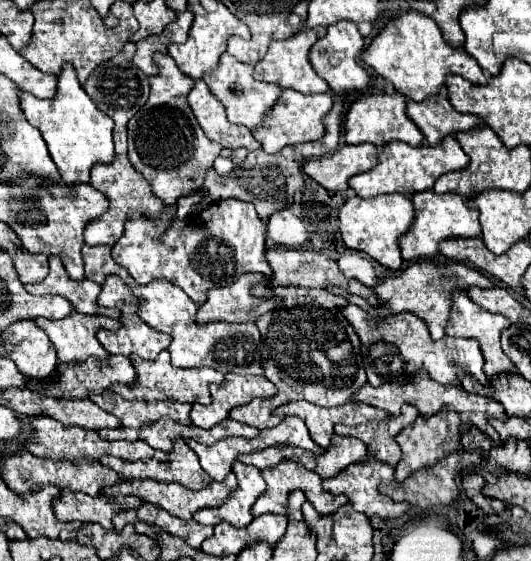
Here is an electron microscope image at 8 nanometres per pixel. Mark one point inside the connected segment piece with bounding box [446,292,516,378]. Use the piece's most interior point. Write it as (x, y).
(468, 320)

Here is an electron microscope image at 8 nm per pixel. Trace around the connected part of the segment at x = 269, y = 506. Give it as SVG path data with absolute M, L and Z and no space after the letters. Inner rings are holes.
M284 460L272 468L264 468L262 470L262 476L266 480L266 492L264 496L260 496L256 500L256 504L252 506L252 516L260 516L260 514L266 514L266 512L274 512L274 514L286 514L286 500L288 500L288 494L292 490L302 490L306 494L306 498L314 504L314 508L320 512L320 514L332 514L336 512L338 508L348 503L349 500L344 495L332 496L330 492L326 492L322 488L322 478L316 474L316 472L310 472L306 470L302 464L296 464L292 460Z

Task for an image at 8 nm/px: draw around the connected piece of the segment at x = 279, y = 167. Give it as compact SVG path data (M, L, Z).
M286 146L278 154L266 154L264 150L248 152L246 160L236 164L232 172L220 176L214 168L208 170L204 190L210 198L240 198L244 202L252 202L256 206L258 216L266 222L272 212L286 208L286 198L292 198L296 190L304 190L302 178L302 164L306 156L302 154L300 146Z

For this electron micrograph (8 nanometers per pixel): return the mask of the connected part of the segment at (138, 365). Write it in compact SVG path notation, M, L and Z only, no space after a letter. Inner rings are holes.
M168 350L160 352L154 360L144 360L144 358L138 358L136 354L130 356L132 364L134 364L134 370L136 370L136 382L134 384L114 384L114 392L120 394L122 398L126 400L146 400L146 402L154 402L154 400L178 400L178 402L188 402L188 404L194 404L194 402L200 402L200 404L210 404L210 392L208 392L208 386L212 382L216 384L222 384L224 382L224 374L222 372L216 372L212 368L194 368L194 370L180 370L180 368L174 368L170 364L170 354Z

